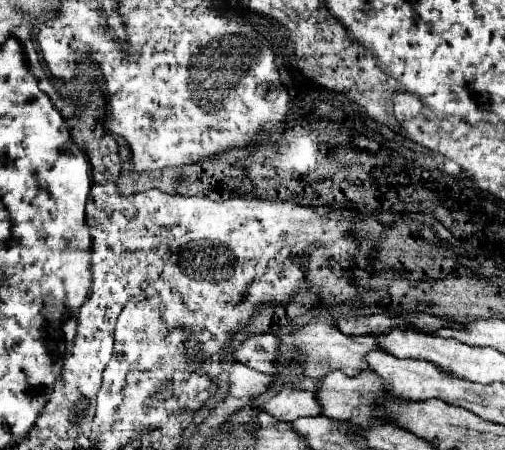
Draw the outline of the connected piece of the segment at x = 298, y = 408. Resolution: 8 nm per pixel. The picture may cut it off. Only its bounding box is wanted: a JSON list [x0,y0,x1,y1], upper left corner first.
[264,377,322,421]

